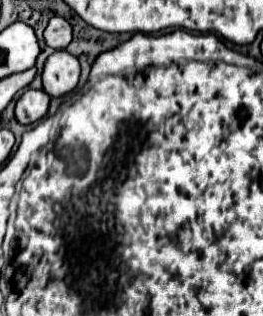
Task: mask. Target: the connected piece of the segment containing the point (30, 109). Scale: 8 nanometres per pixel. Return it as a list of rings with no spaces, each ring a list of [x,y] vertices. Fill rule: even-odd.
[[[28,88],[16,104],[16,118],[20,124],[34,124],[46,116],[50,104],[50,96],[44,90]]]

